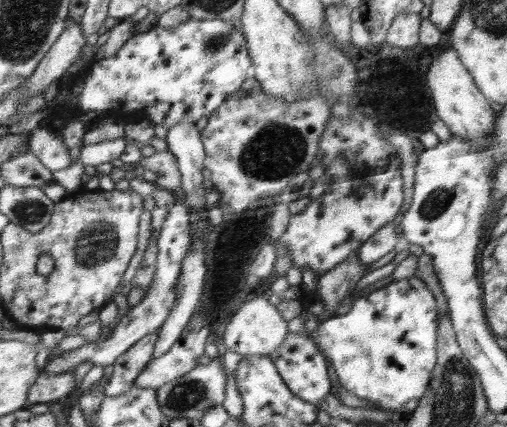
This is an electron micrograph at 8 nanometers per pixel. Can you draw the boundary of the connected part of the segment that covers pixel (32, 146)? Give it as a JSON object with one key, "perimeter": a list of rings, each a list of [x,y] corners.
{"perimeter":[[[43,126],[33,131],[28,149],[53,171],[68,169],[73,164],[65,139],[51,129],[45,130]]]}

